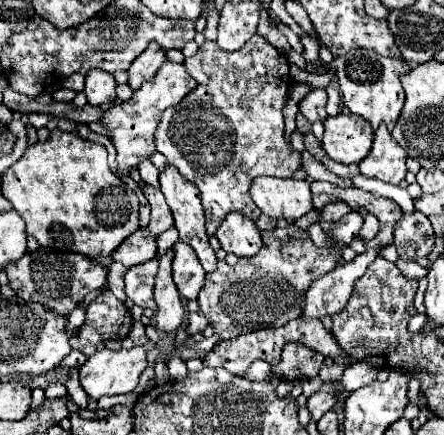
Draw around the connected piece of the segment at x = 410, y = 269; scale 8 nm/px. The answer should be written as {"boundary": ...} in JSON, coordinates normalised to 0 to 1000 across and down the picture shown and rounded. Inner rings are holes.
{"boundary":[[[899,593],[890,607],[899,611],[899,621],[903,621],[917,639],[939,639],[939,644],[948,644],[948,639],[962,634],[962,621],[957,621],[953,611],[944,611],[939,602],[917,602],[917,598],[903,598],[903,593]]]}

